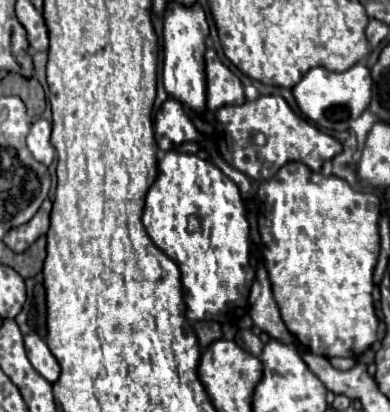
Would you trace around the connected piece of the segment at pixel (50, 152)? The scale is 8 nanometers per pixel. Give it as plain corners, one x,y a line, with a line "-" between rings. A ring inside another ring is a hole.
39,118
33,122
31,132
27,136
27,148
33,154
33,158
45,166
49,166
55,158
55,148
49,142
51,136
51,122
45,118

